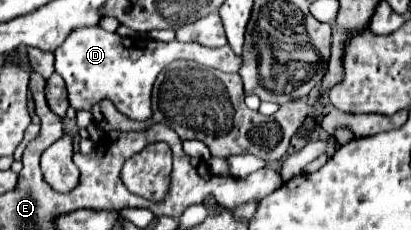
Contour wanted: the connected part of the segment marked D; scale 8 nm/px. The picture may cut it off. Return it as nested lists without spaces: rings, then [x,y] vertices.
[[[102,27],[76,29],[68,39],[54,51],[56,55],[56,73],[66,81],[66,91],[70,105],[74,109],[90,109],[102,97],[108,97],[116,109],[132,121],[148,121],[152,117],[152,85],[156,75],[176,59],[196,61],[204,67],[212,67],[224,73],[238,73],[242,59],[226,45],[220,49],[208,49],[198,43],[180,43],[180,41],[154,41],[144,37],[120,37],[118,33],[108,33]]]

